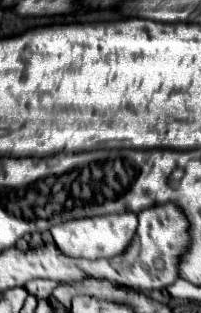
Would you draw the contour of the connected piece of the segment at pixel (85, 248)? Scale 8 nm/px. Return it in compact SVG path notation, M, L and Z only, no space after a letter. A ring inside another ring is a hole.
M120 213L120 215L106 215L106 217L86 217L74 219L50 229L54 243L60 251L70 257L84 257L84 259L100 259L100 257L114 257L126 251L134 233L136 233L136 215L134 213Z

